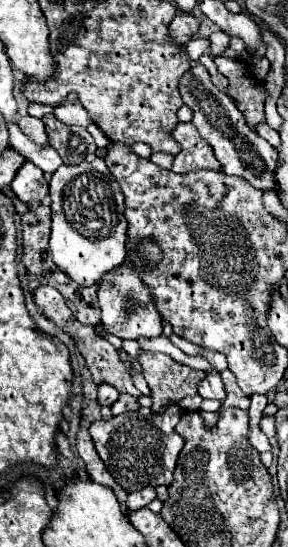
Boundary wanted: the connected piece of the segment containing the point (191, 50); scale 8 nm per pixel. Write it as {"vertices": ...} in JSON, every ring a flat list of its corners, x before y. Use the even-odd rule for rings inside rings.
{"vertices":[[191,39,187,45,185,45,185,51,187,55,197,61,203,53,209,53,209,41,207,39]]}

